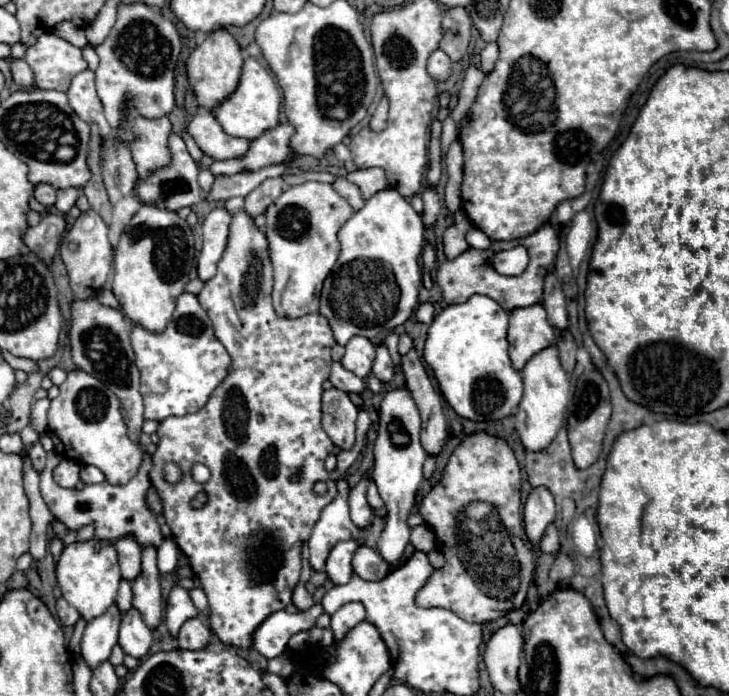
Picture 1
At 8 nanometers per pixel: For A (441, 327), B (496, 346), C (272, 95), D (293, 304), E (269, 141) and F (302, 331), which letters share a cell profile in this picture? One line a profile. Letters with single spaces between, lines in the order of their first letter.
A B
C
D
E
F

